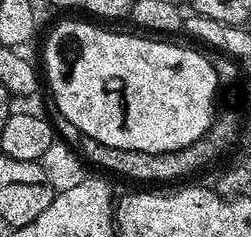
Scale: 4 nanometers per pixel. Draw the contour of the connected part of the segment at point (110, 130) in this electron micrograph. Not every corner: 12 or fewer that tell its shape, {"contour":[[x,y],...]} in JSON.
{"contour":[[56,24],[53,110],[98,145],[168,153],[214,124],[215,64]]}

